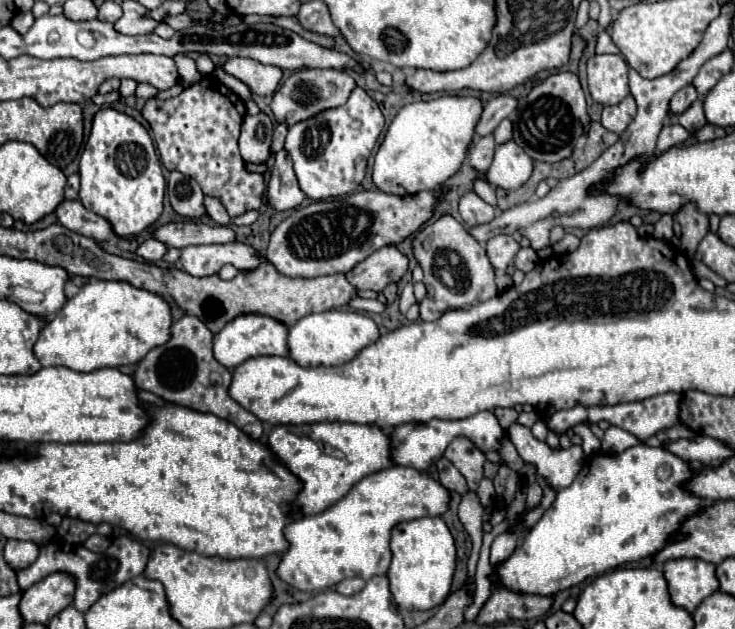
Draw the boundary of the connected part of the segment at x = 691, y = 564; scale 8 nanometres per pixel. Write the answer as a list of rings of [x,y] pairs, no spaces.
[[[693,557],[669,559],[663,565],[663,573],[669,583],[671,601],[693,613],[695,607],[705,597],[709,597],[719,589],[719,579],[715,569],[717,569],[715,563],[707,563],[703,559],[693,559]]]

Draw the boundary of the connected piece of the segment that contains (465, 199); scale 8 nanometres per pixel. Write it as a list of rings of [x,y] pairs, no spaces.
[[[467,193],[459,201],[459,213],[467,227],[489,223],[495,217],[495,209],[485,203],[477,193]]]

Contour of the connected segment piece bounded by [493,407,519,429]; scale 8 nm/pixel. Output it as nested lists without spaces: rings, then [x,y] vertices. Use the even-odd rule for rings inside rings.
[[[495,409],[493,411],[495,415],[497,415],[497,419],[499,419],[499,423],[503,425],[503,429],[507,429],[511,423],[515,423],[517,421],[517,417],[519,417],[519,413],[515,411],[515,409]]]

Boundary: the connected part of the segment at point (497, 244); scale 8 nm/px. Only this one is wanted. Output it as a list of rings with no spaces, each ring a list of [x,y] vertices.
[[[497,235],[495,239],[487,241],[489,261],[495,269],[501,269],[501,271],[505,271],[509,267],[509,263],[513,261],[513,257],[519,249],[521,249],[519,243],[511,235]]]

